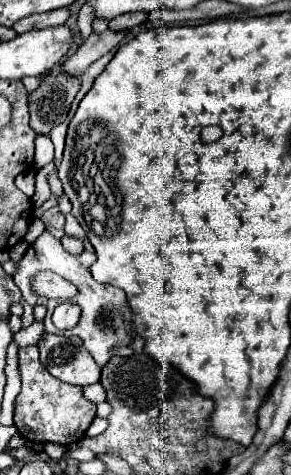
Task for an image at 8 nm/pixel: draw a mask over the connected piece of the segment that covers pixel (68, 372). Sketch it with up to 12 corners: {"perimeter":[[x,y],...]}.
{"perimeter":[[45,333],[37,347],[53,377],[79,387],[101,367],[79,337]]}

